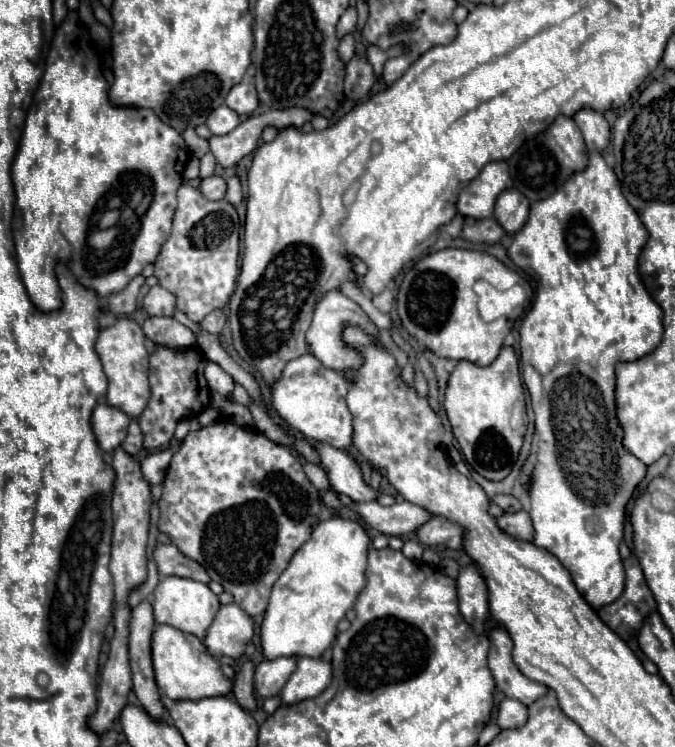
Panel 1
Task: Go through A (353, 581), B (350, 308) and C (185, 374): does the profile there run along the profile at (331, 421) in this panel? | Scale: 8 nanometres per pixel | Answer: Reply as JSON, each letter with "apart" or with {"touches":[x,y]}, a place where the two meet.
{"A":"apart","B":{"touches":[322,363]},"C":"apart"}

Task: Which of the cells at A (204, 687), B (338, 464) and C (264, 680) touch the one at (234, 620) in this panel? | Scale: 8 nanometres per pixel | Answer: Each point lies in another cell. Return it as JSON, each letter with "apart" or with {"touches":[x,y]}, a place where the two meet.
{"A":{"touches":[208,653]},"B":"apart","C":"apart"}

